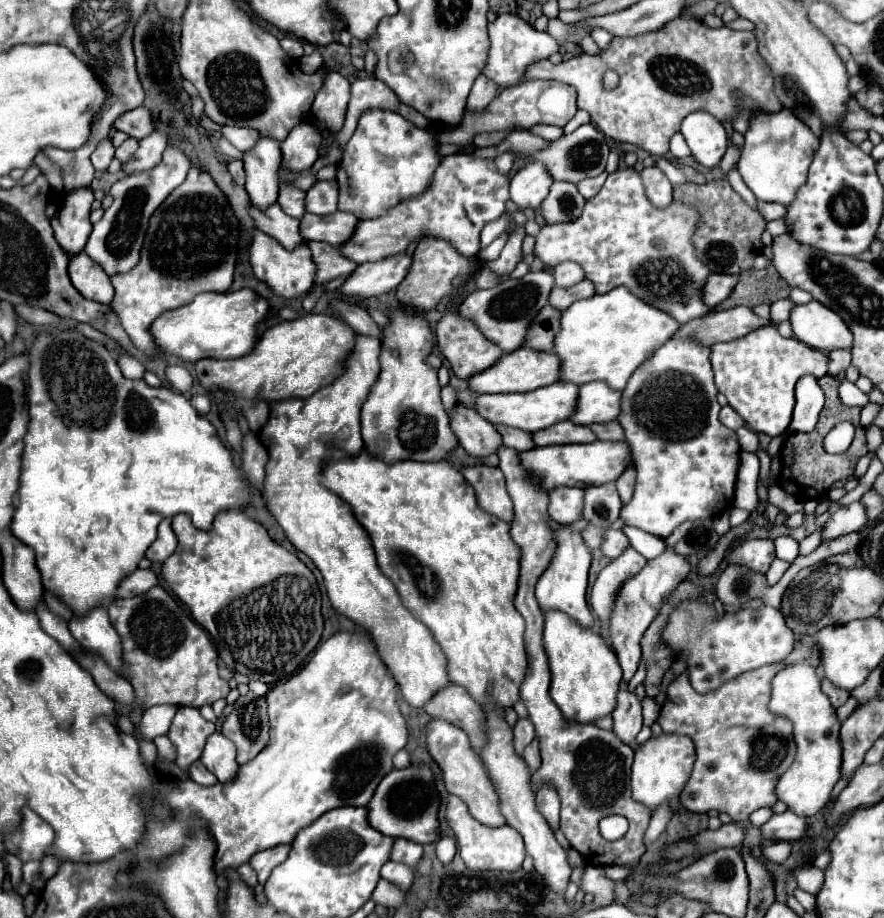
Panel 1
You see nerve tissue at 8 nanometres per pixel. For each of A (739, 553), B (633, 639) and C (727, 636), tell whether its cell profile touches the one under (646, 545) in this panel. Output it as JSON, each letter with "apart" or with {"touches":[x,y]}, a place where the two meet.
{"A":"apart","B":{"touches":[658,555]},"C":"apart"}

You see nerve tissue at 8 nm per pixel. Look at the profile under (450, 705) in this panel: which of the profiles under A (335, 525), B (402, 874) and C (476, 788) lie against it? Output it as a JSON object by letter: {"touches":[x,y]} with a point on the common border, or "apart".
{"A":{"touches":[435,693]},"B":"apart","C":{"touches":[457,727]}}

